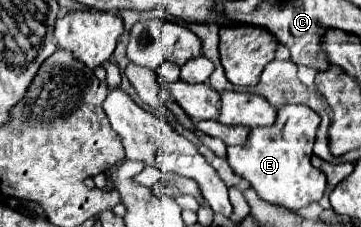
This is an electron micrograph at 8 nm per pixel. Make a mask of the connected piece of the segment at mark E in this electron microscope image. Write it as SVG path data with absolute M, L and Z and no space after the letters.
M284 105L278 109L278 121L272 127L254 127L244 145L228 147L228 165L242 175L264 201L298 211L312 201L320 201L326 189L326 177L310 163L314 135L320 117L304 105Z

